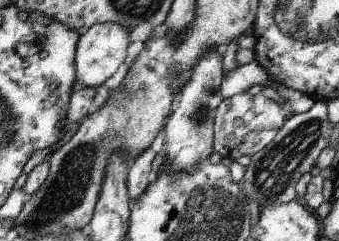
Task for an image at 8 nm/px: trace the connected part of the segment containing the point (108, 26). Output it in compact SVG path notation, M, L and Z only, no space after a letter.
M103 22L92 25L81 34L75 54L76 83L80 88L97 88L111 77L127 59L129 35L123 25Z

